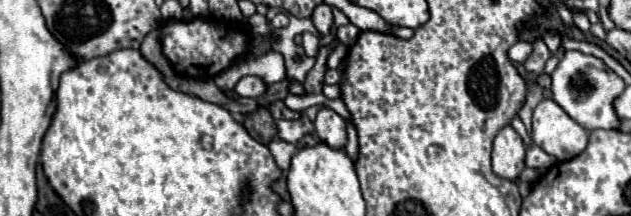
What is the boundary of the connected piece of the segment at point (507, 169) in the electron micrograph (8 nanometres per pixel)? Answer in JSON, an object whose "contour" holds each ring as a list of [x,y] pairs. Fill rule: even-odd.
{"contour":[[[505,125],[499,129],[493,141],[493,171],[501,179],[511,179],[517,181],[521,169],[525,169],[525,143],[519,137],[519,133],[511,127]]]}

